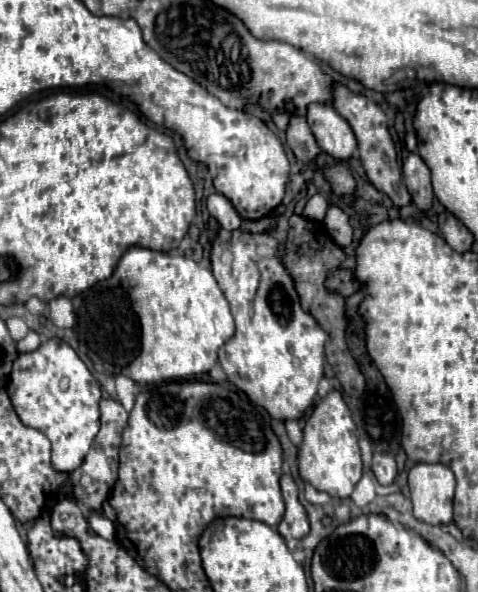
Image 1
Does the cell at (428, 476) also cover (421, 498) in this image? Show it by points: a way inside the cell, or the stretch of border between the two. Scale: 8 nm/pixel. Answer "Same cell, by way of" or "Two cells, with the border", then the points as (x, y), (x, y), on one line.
Same cell, by way of (425, 487)

